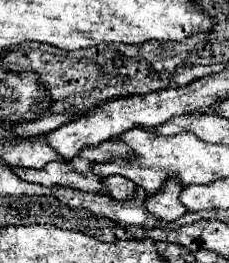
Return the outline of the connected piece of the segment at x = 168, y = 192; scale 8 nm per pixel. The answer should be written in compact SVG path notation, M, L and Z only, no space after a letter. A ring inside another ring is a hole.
M169 177L163 183L161 191L147 197L147 209L163 221L175 221L177 217L187 213L187 207L183 207L179 201L181 191L183 191L181 181L177 177Z

